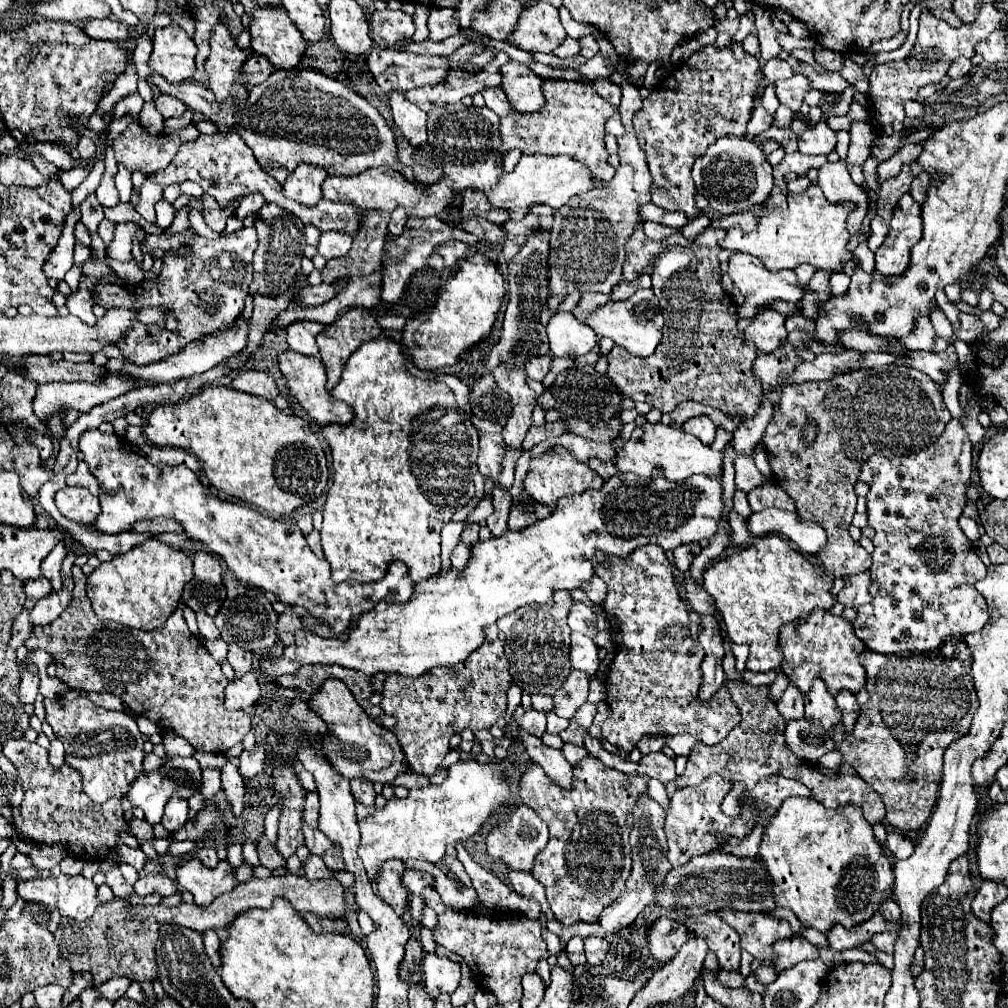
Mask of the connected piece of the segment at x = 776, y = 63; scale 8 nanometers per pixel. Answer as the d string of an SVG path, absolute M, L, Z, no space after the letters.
M773 57L773 59L769 59L769 61L765 63L765 67L763 67L763 73L765 73L767 81L789 79L789 77L793 75L793 71L791 71L789 63L787 63L787 61L783 61L783 59L779 59L779 57Z

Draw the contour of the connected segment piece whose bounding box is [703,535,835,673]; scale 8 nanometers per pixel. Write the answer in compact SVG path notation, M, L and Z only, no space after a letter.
M777 535L757 537L749 547L713 561L703 573L703 587L717 601L733 643L749 645L747 669L771 671L779 669L779 629L799 617L807 617L813 609L831 609L833 579L819 565L809 563L801 553L793 551L785 539Z

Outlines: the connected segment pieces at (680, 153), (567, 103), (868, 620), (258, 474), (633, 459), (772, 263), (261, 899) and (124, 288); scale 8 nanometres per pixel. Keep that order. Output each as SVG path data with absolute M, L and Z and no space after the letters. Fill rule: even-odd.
M731 43L731 47L721 51L717 51L715 45L707 45L687 61L675 63L655 91L643 99L643 107L633 117L633 125L653 177L651 201L655 205L667 211L683 211L689 221L701 215L695 205L691 167L719 137L745 137L757 85L759 61L753 55L747 55L741 45Z
M547 81L543 83L545 105L529 115L511 113L499 121L501 149L505 155L511 149L519 149L523 153L541 153L541 155L575 155L583 161L591 173L601 181L611 181L615 169L607 163L607 149L603 143L605 137L605 121L617 111L611 103L597 95L593 87L573 83L573 81Z
M951 419L943 431L943 435L935 441L935 443L929 443L925 449L921 449L919 453L911 453L911 455L881 455L881 453L875 453L871 455L865 465L861 467L861 473L859 473L859 481L863 481L865 485L869 485L869 493L867 493L867 517L869 517L869 527L875 531L873 535L873 545L875 545L875 551L873 551L873 563L869 567L869 575L871 575L871 587L869 587L869 593L873 597L871 603L867 605L861 605L857 611L857 619L853 623L855 627L855 635L871 649L871 651L877 651L877 653L885 653L885 655L893 655L893 653L901 653L901 651L933 651L937 649L947 637L963 637L967 633L973 633L973 631L979 631L981 627L985 627L987 623L987 603L983 599L983 595L975 589L975 581L983 579L985 573L987 573L987 567L983 565L983 561L977 557L971 541L965 537L965 533L961 531L957 519L961 517L961 511L967 503L967 485L969 485L969 477L971 477L971 441L965 433L965 429L961 427L959 421Z
M205 387L201 393L189 397L187 401L173 405L159 405L147 421L145 437L157 447L181 447L189 449L201 463L209 483L219 491L237 497L239 501L263 509L273 517L285 515L315 501L327 485L327 459L325 451L311 431L307 419L297 415L287 415L279 411L271 401L255 397L231 387Z
M643 423L643 427L637 427L631 435L631 439L617 451L615 465L621 473L635 473L639 477L651 479L653 469L661 469L665 479L671 481L685 481L695 473L703 473L709 477L721 477L723 475L723 453L713 451L711 447L703 445L695 435L689 435L681 429L667 427L663 423L651 425ZM685 475L685 479L681 479Z
M811 185L801 195L787 195L787 209L757 209L759 219L753 231L743 231L741 227L729 227L725 239L719 241L721 249L735 253L749 253L757 257L769 271L795 269L801 263L811 263L817 269L843 271L845 261L853 261L853 253L845 249L851 235L845 229L847 213L851 205L847 203L829 203L823 191L817 185Z
M285 873L281 877L265 877L265 879L255 879L251 877L245 883L239 883L235 887L235 891L221 895L219 899L215 899L215 903L211 903L209 907L195 907L191 905L177 905L177 907L163 907L163 905L155 905L155 907L129 907L129 913L137 919L147 919L147 917L155 917L157 923L171 923L171 925L181 925L181 927L189 927L193 931L207 931L207 929L215 929L221 931L225 927L231 925L233 919L237 919L243 911L249 909L267 909L271 907L271 903L277 897L285 897L301 915L305 913L313 913L319 915L323 919L337 919L337 917L345 917L347 915L347 903L345 903L345 887L335 879L321 879L321 881L309 881L305 877L293 875L293 873Z
M241 229L237 233L227 233L223 237L217 239L205 239L205 237L189 237L189 245L193 247L191 253L183 251L169 251L163 257L163 269L159 275L159 283L149 283L149 281L141 281L137 285L101 285L95 283L95 277L81 277L79 283L79 291L75 295L67 297L67 309L71 315L79 317L83 323L87 325L95 325L97 317L93 315L93 305L105 305L107 309L113 307L123 307L123 309L133 309L139 311L143 307L163 307L165 309L165 319L167 319L167 327L165 329L157 329L153 325L141 325L135 323L135 327L127 333L127 339L123 343L119 343L117 347L121 349L121 353L135 365L149 365L155 363L159 359L167 359L167 355L175 355L175 351L183 351L183 347L195 339L199 339L205 333L213 333L219 329L225 329L235 317L241 315L243 305L245 305L245 297L251 285L251 275L253 275L253 253L257 249L257 231L255 229Z

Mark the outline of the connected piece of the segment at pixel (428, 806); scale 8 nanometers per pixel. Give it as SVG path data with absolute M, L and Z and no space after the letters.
M469 761L455 763L447 771L447 779L441 785L411 789L405 799L393 797L385 807L375 809L367 819L359 821L359 857L363 859L373 885L377 883L377 873L385 861L415 859L437 863L445 855L445 847L477 835L483 823L497 821L505 815L511 789L509 781L499 771L499 765Z

